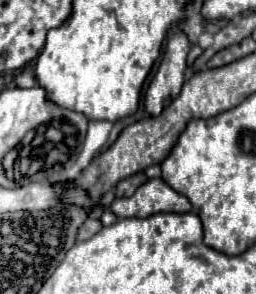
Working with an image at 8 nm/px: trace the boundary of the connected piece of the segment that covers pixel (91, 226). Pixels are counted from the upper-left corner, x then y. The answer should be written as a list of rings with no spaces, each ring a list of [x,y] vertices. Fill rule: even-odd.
[[[87,218],[87,220],[83,222],[83,226],[79,228],[79,232],[77,232],[77,242],[89,240],[89,238],[91,238],[91,236],[95,236],[95,234],[97,234],[101,228],[103,228],[103,226],[101,226],[101,222],[99,222],[99,220]]]

